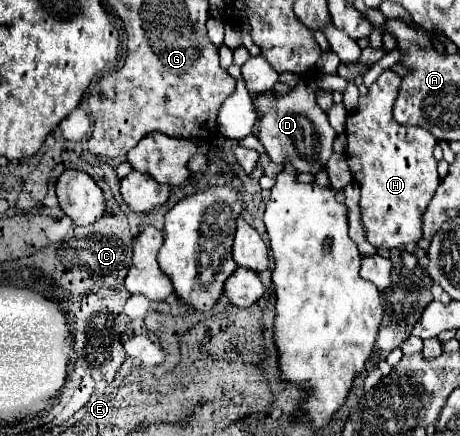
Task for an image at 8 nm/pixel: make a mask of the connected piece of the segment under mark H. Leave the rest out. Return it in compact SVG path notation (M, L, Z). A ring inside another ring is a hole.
M392 69L382 71L346 119L346 159L354 181L362 189L360 209L366 237L374 247L384 249L402 249L422 239L422 215L440 183L432 155L438 139L422 127L400 125L392 117L400 83L402 77Z

